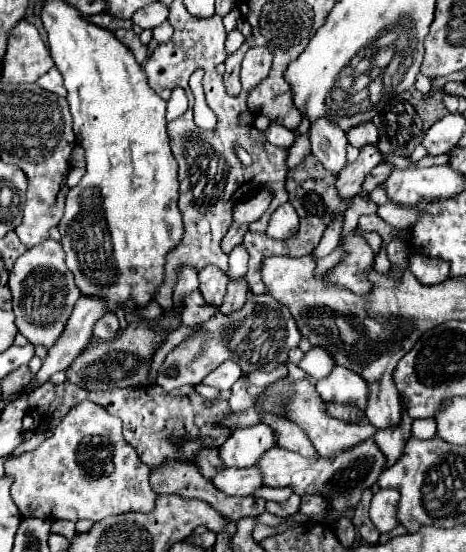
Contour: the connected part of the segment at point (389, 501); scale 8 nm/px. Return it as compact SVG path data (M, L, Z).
M379 489L377 493L373 493L371 507L369 507L369 519L381 533L387 533L399 525L397 503L399 503L397 489Z

